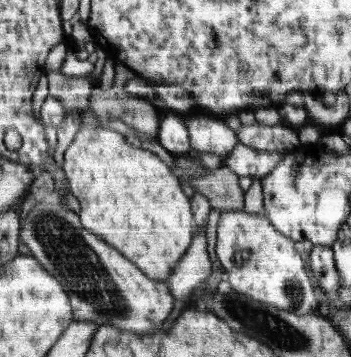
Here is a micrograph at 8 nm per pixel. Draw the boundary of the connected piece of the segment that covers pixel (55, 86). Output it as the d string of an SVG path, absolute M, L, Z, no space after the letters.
M48 71L49 95L61 100L67 112L73 108L91 111L89 108L90 91L94 81L90 77L66 76L62 71Z

